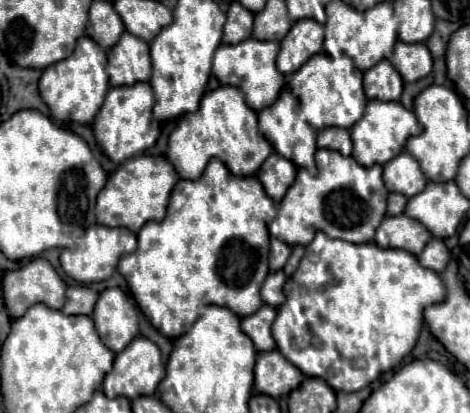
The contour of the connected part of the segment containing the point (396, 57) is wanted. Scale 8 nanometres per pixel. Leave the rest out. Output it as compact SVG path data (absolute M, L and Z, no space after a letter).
M396 41L390 63L400 71L406 83L418 81L432 71L432 55L424 43Z

